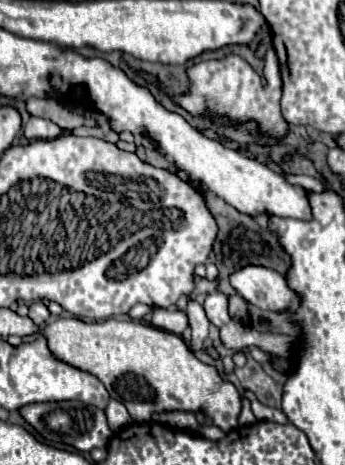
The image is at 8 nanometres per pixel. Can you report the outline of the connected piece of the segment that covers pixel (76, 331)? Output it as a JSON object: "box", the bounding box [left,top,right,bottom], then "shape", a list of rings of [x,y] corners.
{"box":[42,317,240,433],"shape":[[[58,317],[42,333],[48,339],[50,351],[58,359],[96,375],[108,389],[110,397],[124,403],[124,407],[128,409],[130,417],[136,423],[148,423],[154,413],[170,413],[170,411],[200,413],[202,411],[212,421],[212,425],[220,427],[224,433],[238,427],[238,415],[240,415],[238,389],[230,381],[222,379],[214,365],[206,365],[200,359],[196,359],[194,353],[182,341],[182,337],[174,333],[132,319],[124,319],[124,321],[106,319],[102,323],[84,323],[74,317]]]}

